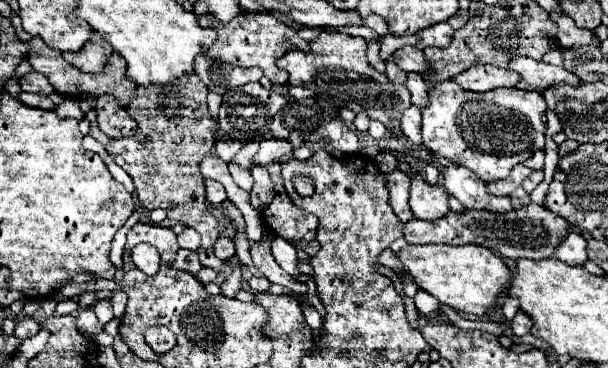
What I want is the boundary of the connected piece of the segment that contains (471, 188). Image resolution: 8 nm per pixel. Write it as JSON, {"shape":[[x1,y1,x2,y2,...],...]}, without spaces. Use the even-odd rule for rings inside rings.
{"shape":[[450,166,444,168,444,186,448,194,458,198,466,210,488,210,496,214,512,212,508,196,494,196,486,190,486,184,468,168]]}

